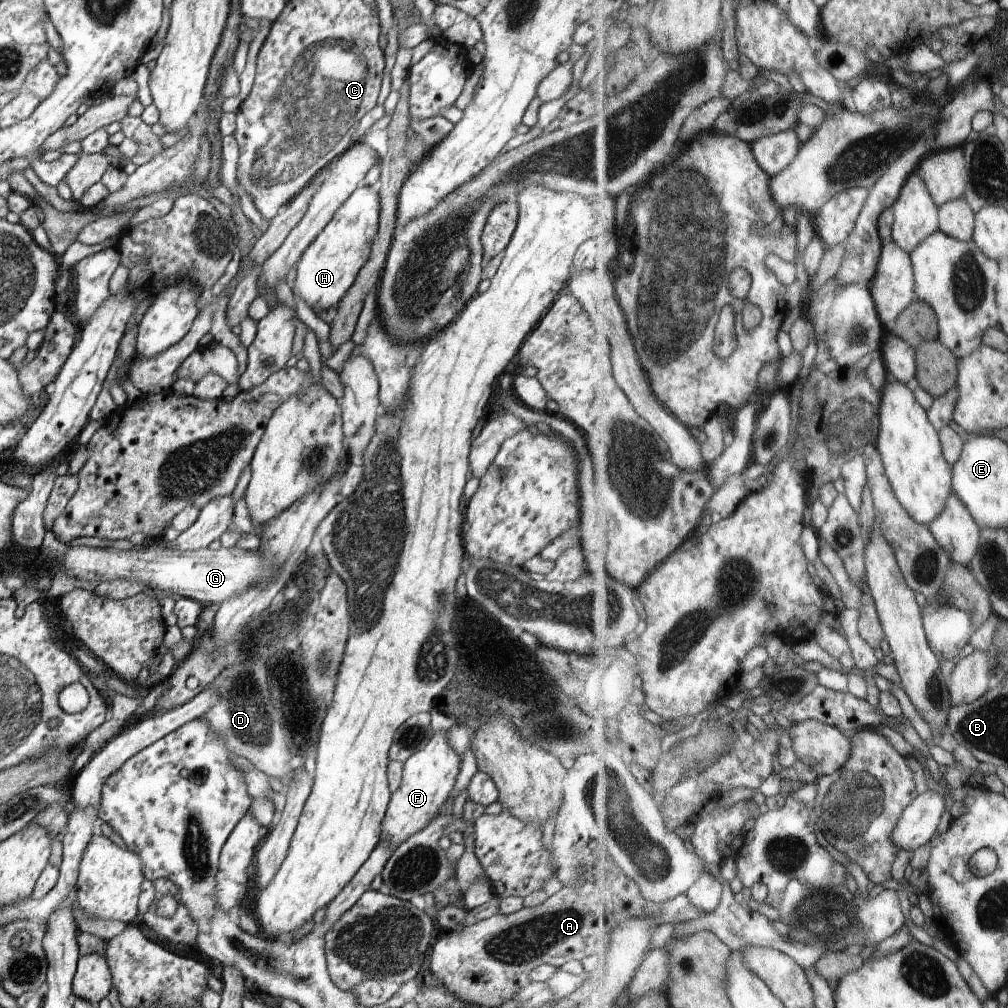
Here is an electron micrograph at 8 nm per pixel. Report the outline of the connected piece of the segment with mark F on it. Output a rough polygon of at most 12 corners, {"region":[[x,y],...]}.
{"region":[[445,732],[404,764],[381,822],[392,852],[449,799],[461,758]]}

